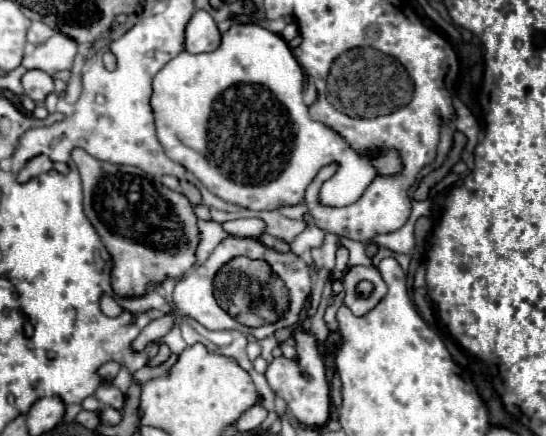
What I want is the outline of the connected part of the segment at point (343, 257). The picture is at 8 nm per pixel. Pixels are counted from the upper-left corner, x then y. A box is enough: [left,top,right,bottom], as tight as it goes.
[333,246,349,280]

